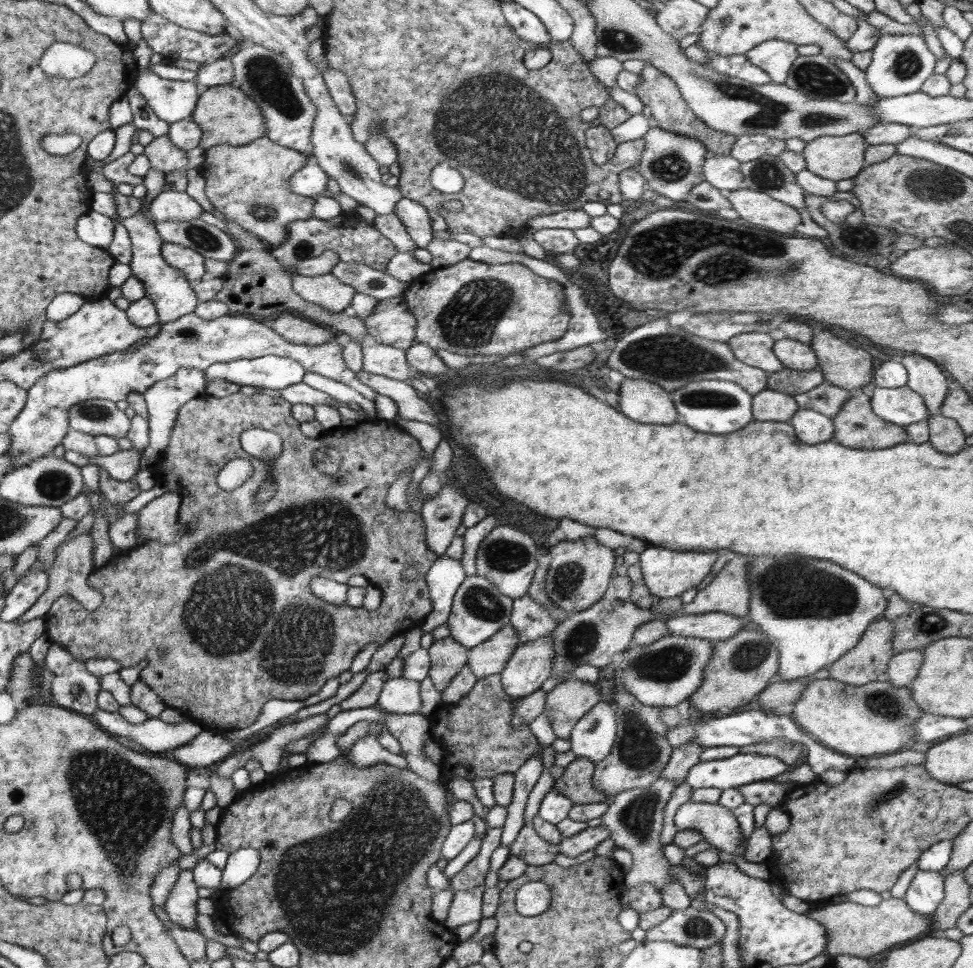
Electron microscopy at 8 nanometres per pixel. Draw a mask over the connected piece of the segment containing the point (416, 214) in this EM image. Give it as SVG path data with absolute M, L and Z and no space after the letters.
M402 197L394 211L417 246L426 248L433 238L430 210L418 201Z

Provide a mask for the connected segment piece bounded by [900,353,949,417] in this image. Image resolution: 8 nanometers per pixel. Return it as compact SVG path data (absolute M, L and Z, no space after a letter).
M906 353L900 361L908 373L908 387L922 395L929 417L940 414L940 406L949 391L944 370L928 357L916 353Z

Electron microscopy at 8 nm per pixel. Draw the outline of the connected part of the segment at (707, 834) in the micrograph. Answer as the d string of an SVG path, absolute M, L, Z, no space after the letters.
M689 800L681 804L677 809L674 823L678 831L696 830L711 847L744 857L748 842L744 842L744 836L742 836L742 832L740 832L740 826L734 819L734 816L731 816L729 810L730 809L721 806L719 803L710 804L692 802Z

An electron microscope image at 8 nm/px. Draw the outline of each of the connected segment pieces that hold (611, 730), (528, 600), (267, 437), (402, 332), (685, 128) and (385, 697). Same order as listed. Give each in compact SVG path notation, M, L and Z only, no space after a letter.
M601 700L595 704L572 728L570 734L570 742L572 743L572 752L576 758L583 757L590 763L600 763L610 754L614 740L616 740L616 715L614 715L614 707L608 702Z
M530 595L513 599L511 621L518 634L519 644L544 638L559 626L559 619L538 604Z
M250 428L241 434L241 447L252 456L273 462L282 453L282 438L271 430L264 428Z
M403 296L379 300L376 311L362 321L379 344L406 351L417 342L417 320L408 311Z
M647 64L639 74L641 76L640 83L636 85L634 93L645 105L647 114L654 116L654 120L657 120L658 127L662 127L662 129L672 133L678 133L682 136L699 140L704 144L710 155L731 154L736 137L726 132L714 130L704 124L700 120L700 117L697 117L690 110L690 107L688 107L686 101L682 98L677 84L666 73L660 72L654 66Z
M396 677L387 680L382 687L377 702L380 708L396 714L414 714L420 710L420 682Z

